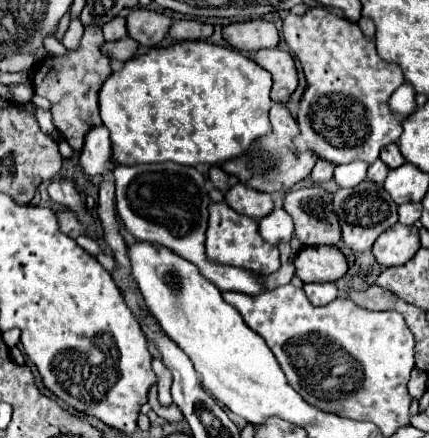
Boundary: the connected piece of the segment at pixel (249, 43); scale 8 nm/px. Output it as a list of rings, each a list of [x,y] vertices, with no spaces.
[[[241,21],[231,23],[223,29],[225,41],[239,51],[259,51],[271,49],[279,43],[279,33],[273,23],[267,21]]]

